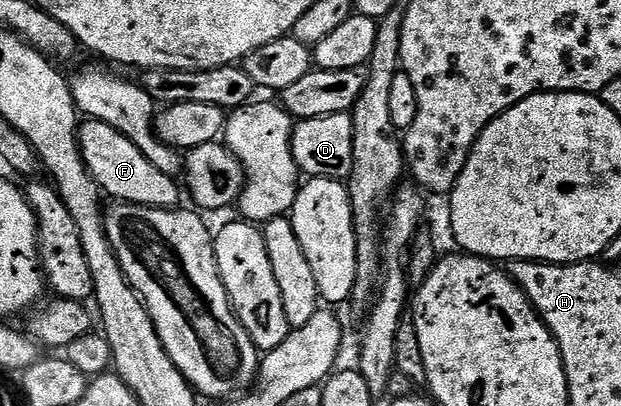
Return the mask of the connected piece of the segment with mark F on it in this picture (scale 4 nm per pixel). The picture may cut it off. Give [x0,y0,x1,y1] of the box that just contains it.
[78,119,180,208]

